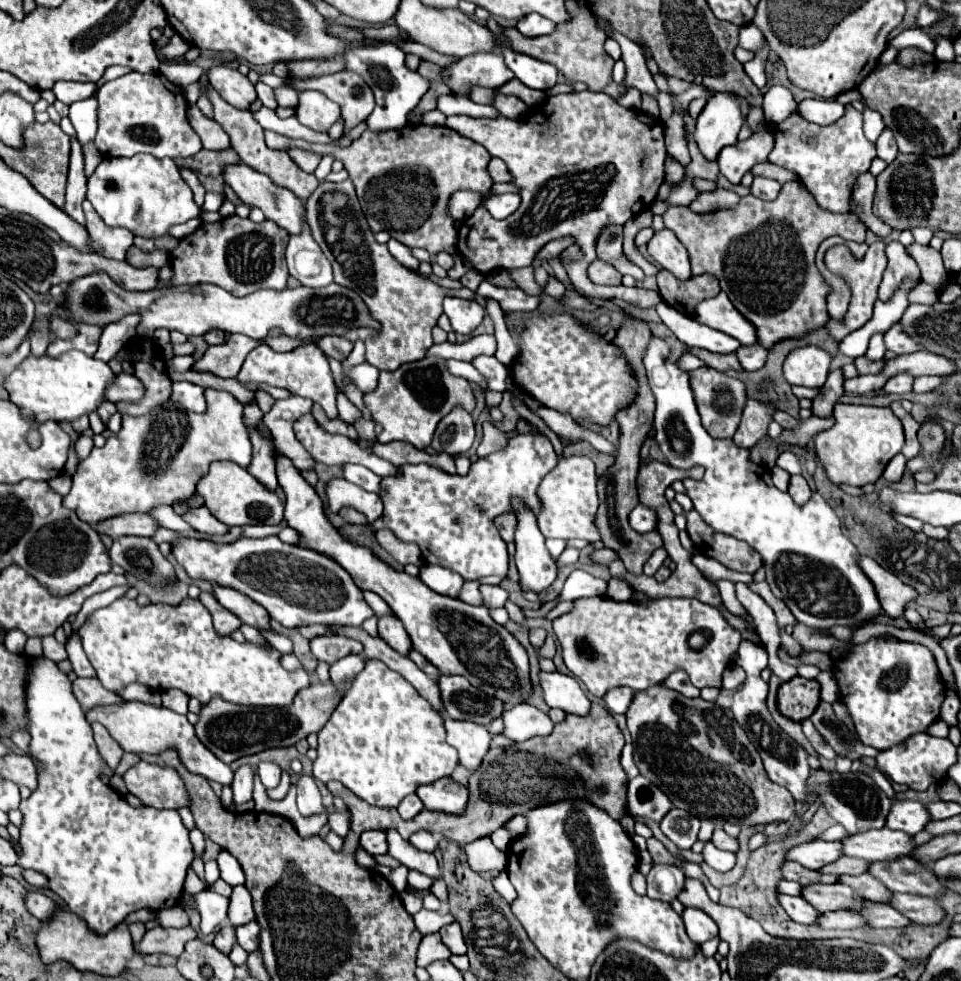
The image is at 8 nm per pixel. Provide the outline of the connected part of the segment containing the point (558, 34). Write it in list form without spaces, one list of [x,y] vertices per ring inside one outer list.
[[[565,1],[565,7],[567,7],[567,13],[571,19],[567,23],[559,23],[551,35],[525,37],[515,27],[505,29],[505,35],[511,41],[515,51],[527,53],[539,61],[555,65],[567,81],[583,81],[589,87],[589,91],[595,91],[595,93],[603,91],[609,83],[613,83],[611,73],[613,73],[613,63],[615,63],[613,57],[603,47],[607,35],[597,27],[595,15],[589,11],[589,7],[585,3]]]

